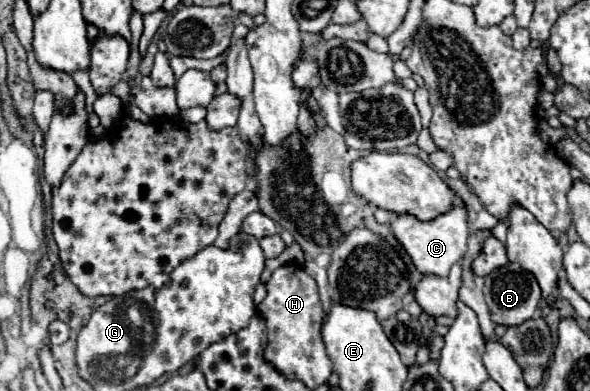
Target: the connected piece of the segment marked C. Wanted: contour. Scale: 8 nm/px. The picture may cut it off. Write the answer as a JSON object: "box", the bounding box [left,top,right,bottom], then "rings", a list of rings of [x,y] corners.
{"box":[390,205,468,275],"rings":[[[462,205],[432,221],[418,221],[412,215],[400,215],[390,223],[390,229],[394,239],[402,245],[422,275],[448,275],[450,267],[454,263],[460,263],[468,249],[468,211]]]}

